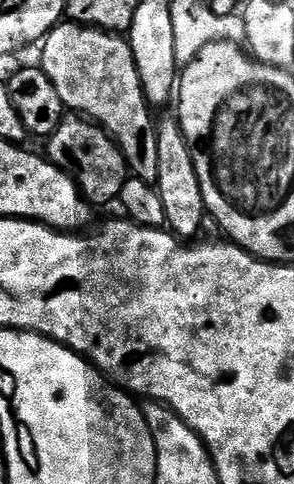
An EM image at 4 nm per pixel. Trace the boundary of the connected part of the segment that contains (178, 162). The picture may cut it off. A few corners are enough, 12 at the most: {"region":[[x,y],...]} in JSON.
{"region":[[176,118],[158,122],[166,226],[192,240],[207,214]]}

